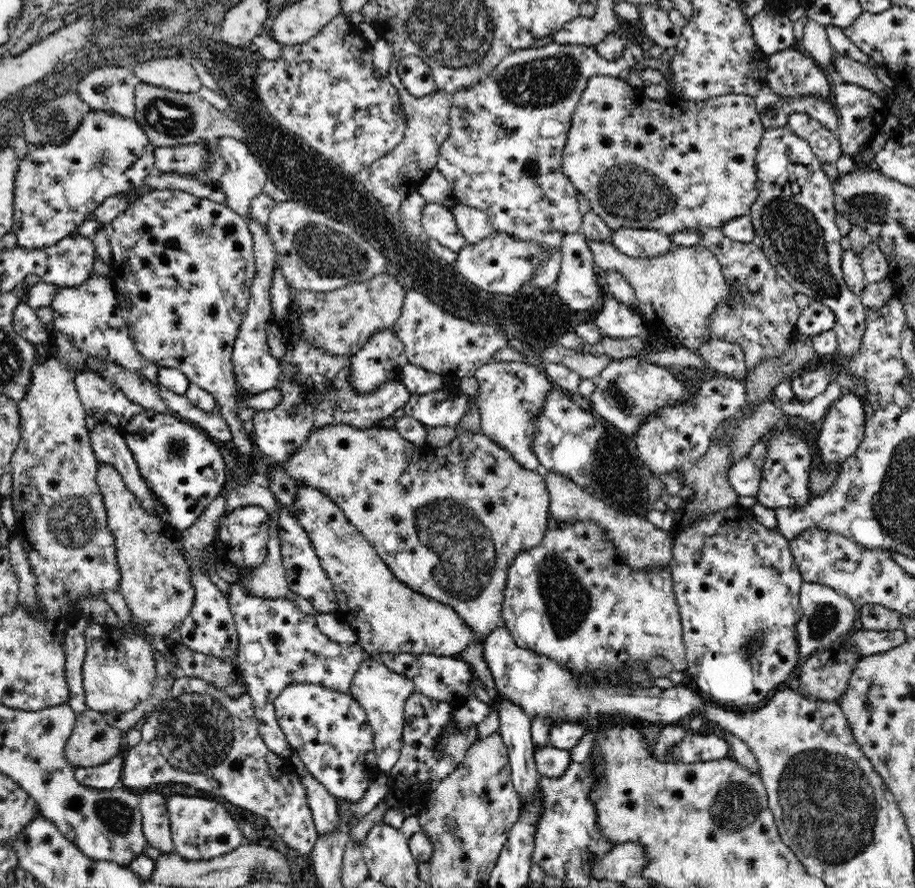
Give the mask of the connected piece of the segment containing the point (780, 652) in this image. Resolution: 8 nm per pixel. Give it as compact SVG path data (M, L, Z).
M732 506L730 522L720 522L720 516L704 516L696 524L676 530L668 566L672 570L682 618L688 674L696 682L700 694L730 710L760 704L794 672L794 666L800 660L798 634L794 630L798 620L802 620L800 592L804 584L798 562L790 552L790 540L756 522L750 508L742 508L740 520L736 520L736 510L738 506Z

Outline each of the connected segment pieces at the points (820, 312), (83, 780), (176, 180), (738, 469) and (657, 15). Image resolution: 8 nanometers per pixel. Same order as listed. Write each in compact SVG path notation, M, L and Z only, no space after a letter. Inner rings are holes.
M814 300L808 308L804 308L802 310L802 314L800 314L800 318L798 318L798 334L804 338L804 336L818 336L818 334L822 334L822 332L830 332L830 330L834 330L834 326L836 326L836 316L834 316L834 312L828 308L828 306L824 306L824 304L820 304L818 300Z
M122 748L122 754L112 760L112 762L106 762L106 764L98 764L98 766L92 766L92 768L84 768L84 766L78 766L74 772L76 772L76 780L82 784L82 786L88 786L88 788L96 788L96 790L112 790L118 786L120 782L120 768L124 764L124 756L126 756L126 748Z
M152 174L148 182L154 190L180 190L180 192L188 192L188 194L194 194L198 198L208 198L208 200L214 200L214 202L220 202L220 204L224 204L224 200L226 200L222 186L200 186L198 182L186 180L184 176L180 178L178 174L174 174L174 176Z
M758 444L748 452L746 458L734 462L730 466L730 484L738 492L738 496L758 496L760 480L762 480L762 466L766 458L766 446Z
M638 6L640 10L640 26L644 30L644 34L648 34L656 46L668 50L672 46L676 46L680 42L680 36L682 36L682 30L680 26L676 26L668 14L670 12L664 12L660 8L644 8L644 6Z

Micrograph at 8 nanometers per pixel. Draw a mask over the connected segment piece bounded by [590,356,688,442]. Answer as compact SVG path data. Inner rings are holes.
M632 356L632 358L622 358L616 364L604 368L590 396L590 406L596 414L600 414L600 418L616 426L624 438L636 442L640 438L638 428L642 428L642 422L646 418L654 418L664 406L678 404L678 400L682 400L686 392L688 392L686 384L674 378L668 372L668 368L656 366L648 360L642 360L640 356Z

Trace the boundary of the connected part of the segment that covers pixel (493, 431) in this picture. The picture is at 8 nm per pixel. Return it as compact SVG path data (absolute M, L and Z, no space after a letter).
M490 362L476 372L478 378L478 410L482 416L482 434L490 438L490 442L506 448L510 456L530 472L540 472L540 462L536 454L530 450L530 442L538 432L534 424L534 416L540 414L548 392L552 390L552 382L542 372L538 362Z

